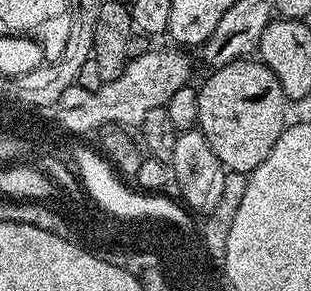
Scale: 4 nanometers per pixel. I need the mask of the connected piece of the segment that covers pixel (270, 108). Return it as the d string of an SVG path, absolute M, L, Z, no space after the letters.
M253 57L223 64L211 75L205 84L200 84L197 93L197 127L205 135L225 171L254 171L265 160L267 153L275 149L275 141L279 141L287 126L287 100L283 85L279 85L279 77L271 73L266 63Z

